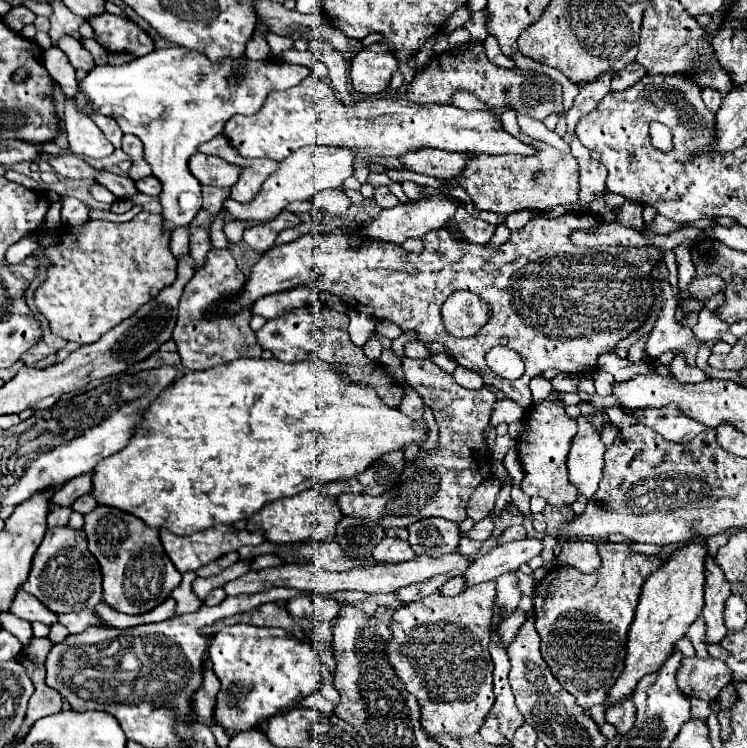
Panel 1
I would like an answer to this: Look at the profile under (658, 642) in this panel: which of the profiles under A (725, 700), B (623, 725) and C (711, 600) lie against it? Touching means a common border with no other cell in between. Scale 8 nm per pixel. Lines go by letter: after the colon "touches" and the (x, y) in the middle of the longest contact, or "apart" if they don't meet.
A: apart
B: touches (619, 702)
C: touches (704, 584)

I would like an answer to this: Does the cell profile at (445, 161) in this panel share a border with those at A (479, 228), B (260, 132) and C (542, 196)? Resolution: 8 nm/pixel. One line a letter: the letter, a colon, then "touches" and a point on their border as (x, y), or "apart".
A: apart
B: touches (437, 148)
C: touches (464, 166)

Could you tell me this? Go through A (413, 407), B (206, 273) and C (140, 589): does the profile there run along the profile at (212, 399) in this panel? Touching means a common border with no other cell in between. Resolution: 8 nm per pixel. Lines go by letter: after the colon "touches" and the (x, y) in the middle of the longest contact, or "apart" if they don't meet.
A: touches (410, 416)
B: touches (221, 364)
C: touches (130, 514)

